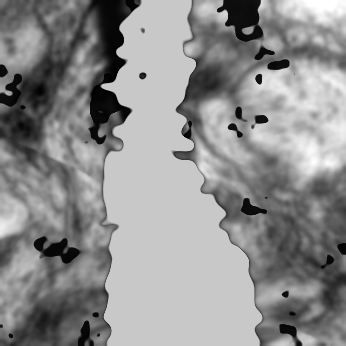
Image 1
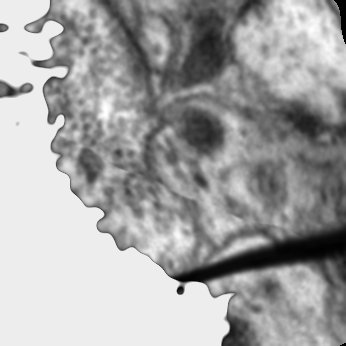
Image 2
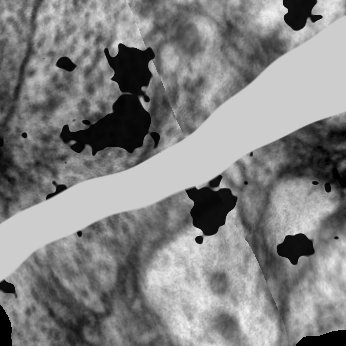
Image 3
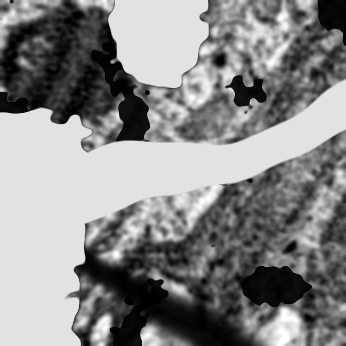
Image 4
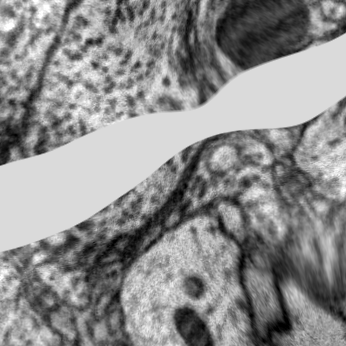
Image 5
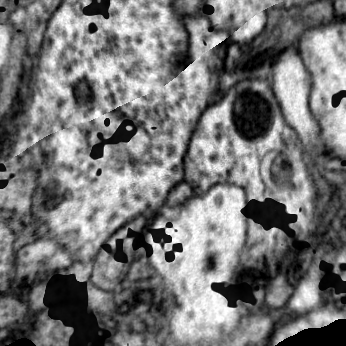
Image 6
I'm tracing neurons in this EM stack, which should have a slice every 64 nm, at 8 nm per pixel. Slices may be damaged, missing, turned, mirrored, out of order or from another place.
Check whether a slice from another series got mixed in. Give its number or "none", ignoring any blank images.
4

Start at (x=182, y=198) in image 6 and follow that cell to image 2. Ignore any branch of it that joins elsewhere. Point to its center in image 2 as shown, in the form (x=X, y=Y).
(x=207, y=249)

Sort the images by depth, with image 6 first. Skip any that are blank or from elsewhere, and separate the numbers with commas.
6, 1, 2, 3, 5

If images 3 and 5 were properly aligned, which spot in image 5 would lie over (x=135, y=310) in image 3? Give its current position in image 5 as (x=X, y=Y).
(x=110, y=312)

